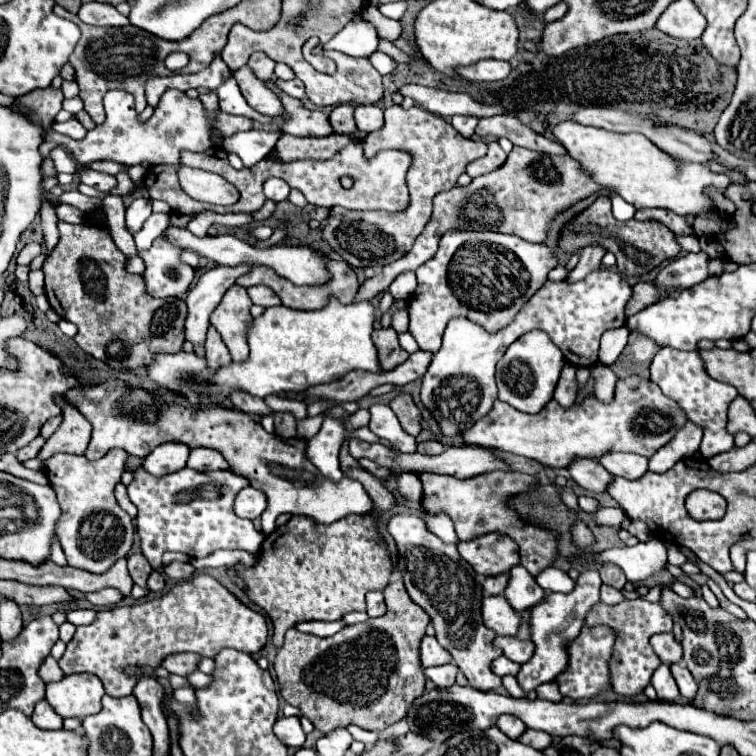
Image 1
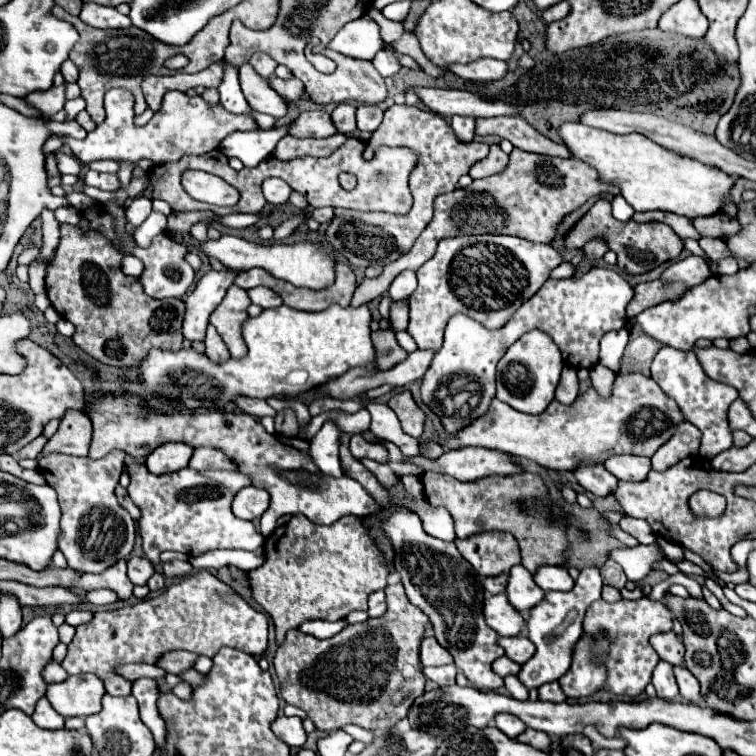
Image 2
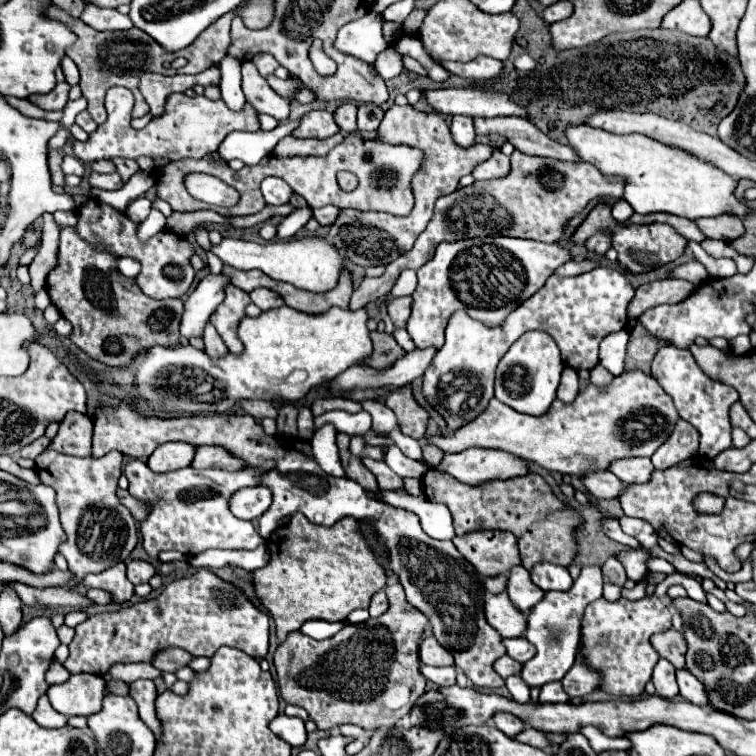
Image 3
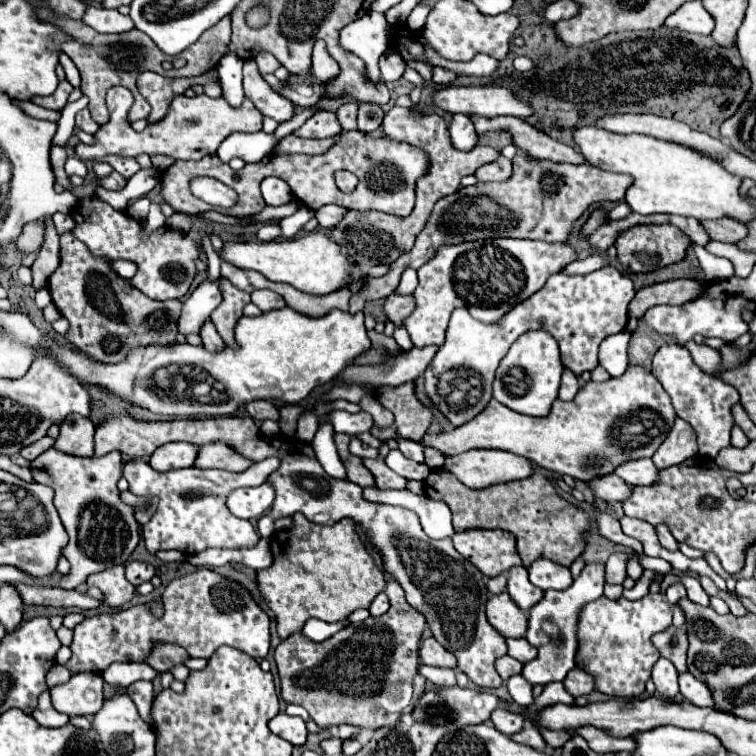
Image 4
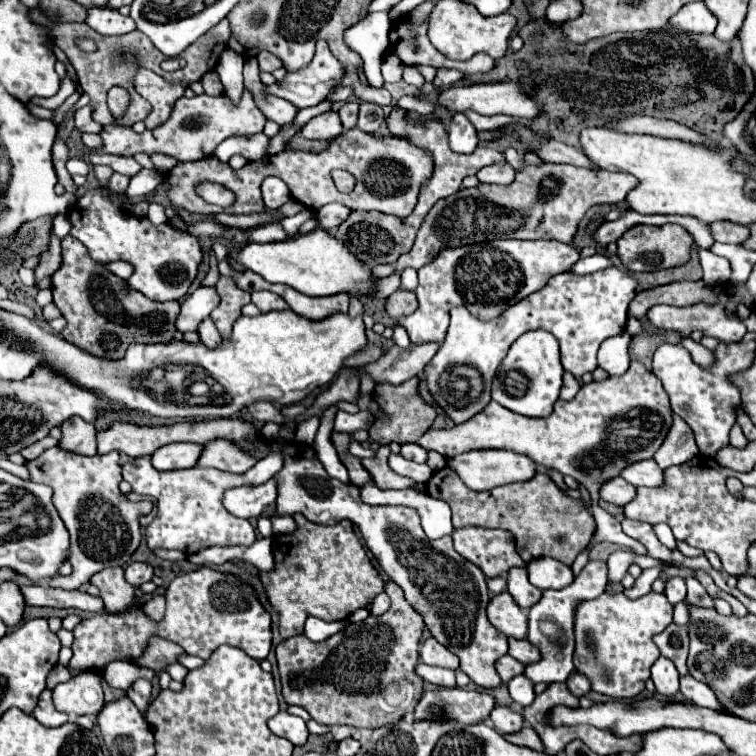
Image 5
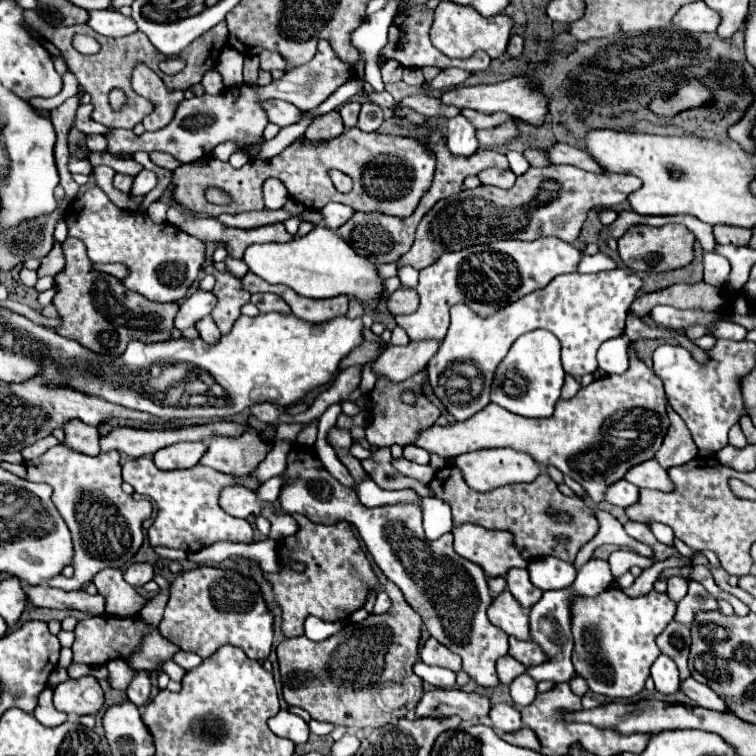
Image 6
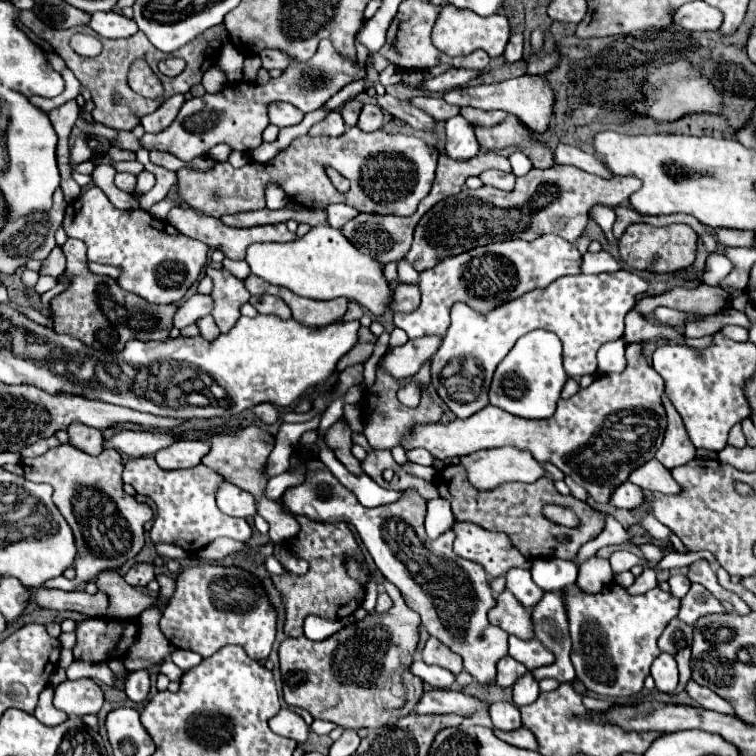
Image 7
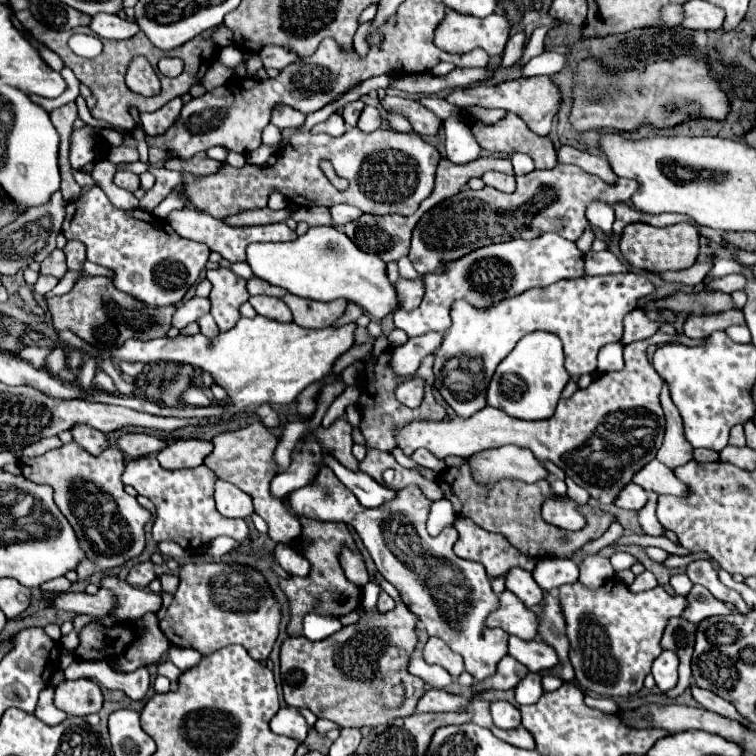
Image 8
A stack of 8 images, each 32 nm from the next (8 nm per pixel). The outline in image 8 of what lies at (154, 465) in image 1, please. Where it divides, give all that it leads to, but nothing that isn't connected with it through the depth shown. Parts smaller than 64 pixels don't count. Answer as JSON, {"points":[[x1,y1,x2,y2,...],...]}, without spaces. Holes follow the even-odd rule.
{"points":[[176,440,156,454,158,462,166,470,194,468,210,454,212,444,208,440]]}

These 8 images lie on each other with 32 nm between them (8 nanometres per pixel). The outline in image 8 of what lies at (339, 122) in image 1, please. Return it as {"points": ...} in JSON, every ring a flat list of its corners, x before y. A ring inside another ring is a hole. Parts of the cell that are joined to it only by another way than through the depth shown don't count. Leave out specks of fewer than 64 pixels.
{"points":[[356,100,356,102,346,104,346,106,342,108,342,118,344,118,344,122,346,122,348,126,356,126,362,108,364,108,364,102,362,102,362,100]]}

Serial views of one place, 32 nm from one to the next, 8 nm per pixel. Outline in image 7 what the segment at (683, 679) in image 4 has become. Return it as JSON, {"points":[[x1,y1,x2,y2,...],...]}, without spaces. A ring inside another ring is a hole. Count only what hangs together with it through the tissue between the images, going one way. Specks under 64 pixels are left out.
{"points":[[688,680,684,690,688,692,688,696,690,696,692,700,696,700,696,702,698,702,702,708,706,708,706,710,714,710,714,712,722,712,722,714,734,714,732,706,730,706,724,698,720,698,720,696,714,694,710,688,700,686,700,684,694,682,694,680]]}

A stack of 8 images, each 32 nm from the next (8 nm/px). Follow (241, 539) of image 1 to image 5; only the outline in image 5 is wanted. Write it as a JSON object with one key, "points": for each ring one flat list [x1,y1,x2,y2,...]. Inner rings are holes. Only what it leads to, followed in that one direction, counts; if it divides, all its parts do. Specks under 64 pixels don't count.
{"points":[[280,448,266,458,258,460,244,474,230,474,214,468,186,468,174,472,154,470,148,456,134,458,122,466,122,476,130,482,132,492,156,500,158,512,156,518,146,526,146,542,150,550,156,548,174,548,184,554,196,554,210,546,252,546,256,542,256,532,248,520,232,516,222,500,226,490,238,486,260,486,268,482,282,468]]}

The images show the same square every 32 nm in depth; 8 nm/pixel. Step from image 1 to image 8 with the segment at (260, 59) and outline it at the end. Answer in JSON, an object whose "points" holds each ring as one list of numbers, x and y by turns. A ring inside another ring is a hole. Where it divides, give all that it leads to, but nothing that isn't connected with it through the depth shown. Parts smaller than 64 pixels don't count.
{"points":[[264,48,260,56,264,62,264,68,278,68,278,70,286,68,296,60,296,54,290,54,288,50,282,50,282,48]]}

